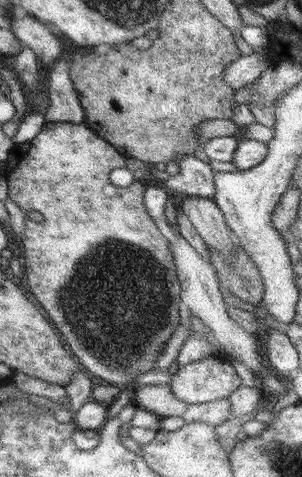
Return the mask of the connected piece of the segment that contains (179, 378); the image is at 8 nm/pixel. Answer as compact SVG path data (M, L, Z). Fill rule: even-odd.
M210 356L180 366L169 385L178 400L202 404L228 398L243 384L232 362L220 362Z

